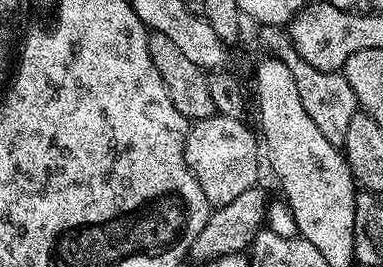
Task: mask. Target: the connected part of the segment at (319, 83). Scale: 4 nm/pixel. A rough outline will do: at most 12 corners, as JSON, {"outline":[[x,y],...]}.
{"outline":[[281,26],[258,42],[292,72],[321,135],[345,147],[360,110],[345,73],[312,68]]}

